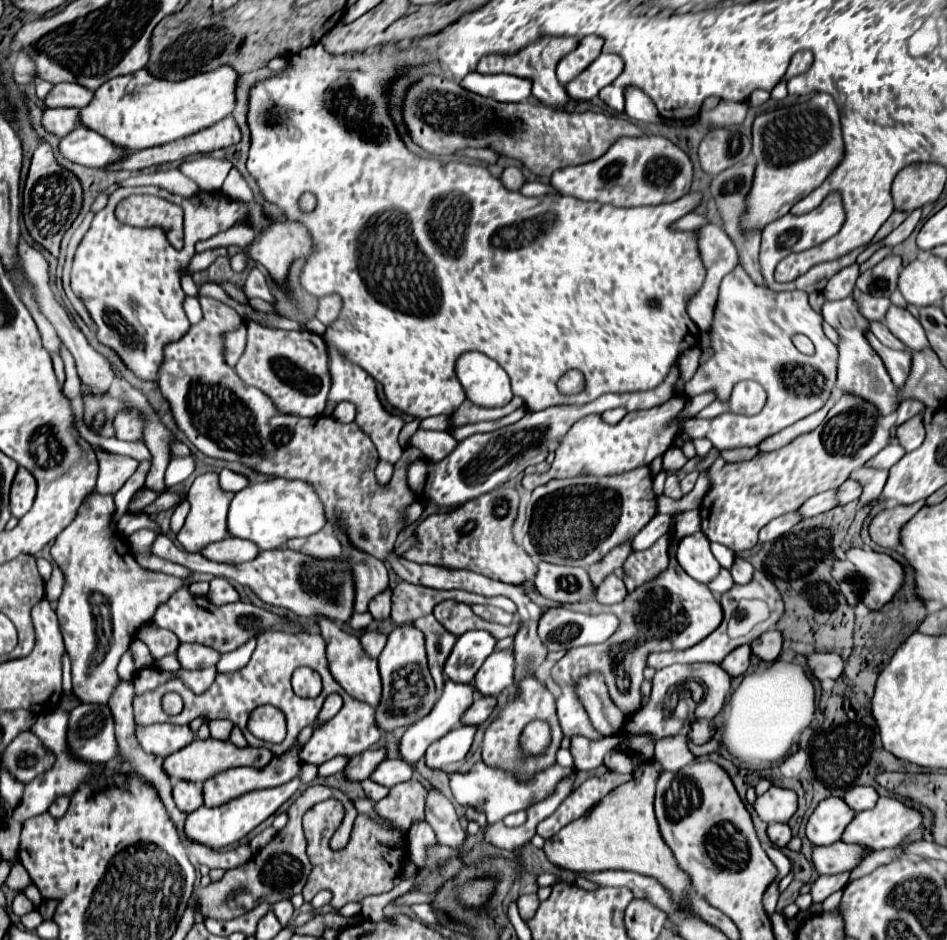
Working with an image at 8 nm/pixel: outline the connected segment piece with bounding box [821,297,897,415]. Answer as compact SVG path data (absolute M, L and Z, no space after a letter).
M853 297L841 299L841 301L825 301L821 307L823 319L839 333L839 375L837 375L837 387L843 393L849 393L853 397L859 397L871 405L877 407L881 415L889 415L897 407L897 395L895 395L895 385L891 383L891 377L887 375L887 369L883 367L883 361L871 345L863 339L863 333L867 329L867 319L861 317L857 311L857 305Z

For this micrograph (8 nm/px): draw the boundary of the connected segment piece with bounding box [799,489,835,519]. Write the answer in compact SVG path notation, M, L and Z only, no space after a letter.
M835 489L825 491L823 495L811 497L807 503L803 503L803 505L799 507L799 515L801 515L803 519L807 519L807 517L819 515L819 513L823 513L823 511L829 511L831 507L835 507Z

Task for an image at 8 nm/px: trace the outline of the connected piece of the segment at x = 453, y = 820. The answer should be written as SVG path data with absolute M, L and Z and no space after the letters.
M435 787L427 789L425 821L433 827L439 843L459 847L465 841L465 833L461 829L461 823L459 823L459 817L455 813L455 807L453 807L451 799L447 799Z

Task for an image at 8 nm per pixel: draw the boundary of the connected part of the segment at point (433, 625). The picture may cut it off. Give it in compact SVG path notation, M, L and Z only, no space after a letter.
M425 615L415 621L415 625L425 633L425 645L427 645L427 659L429 659L429 671L433 675L437 691L443 689L443 665L447 661L447 655L451 653L457 637L449 633L435 615Z

